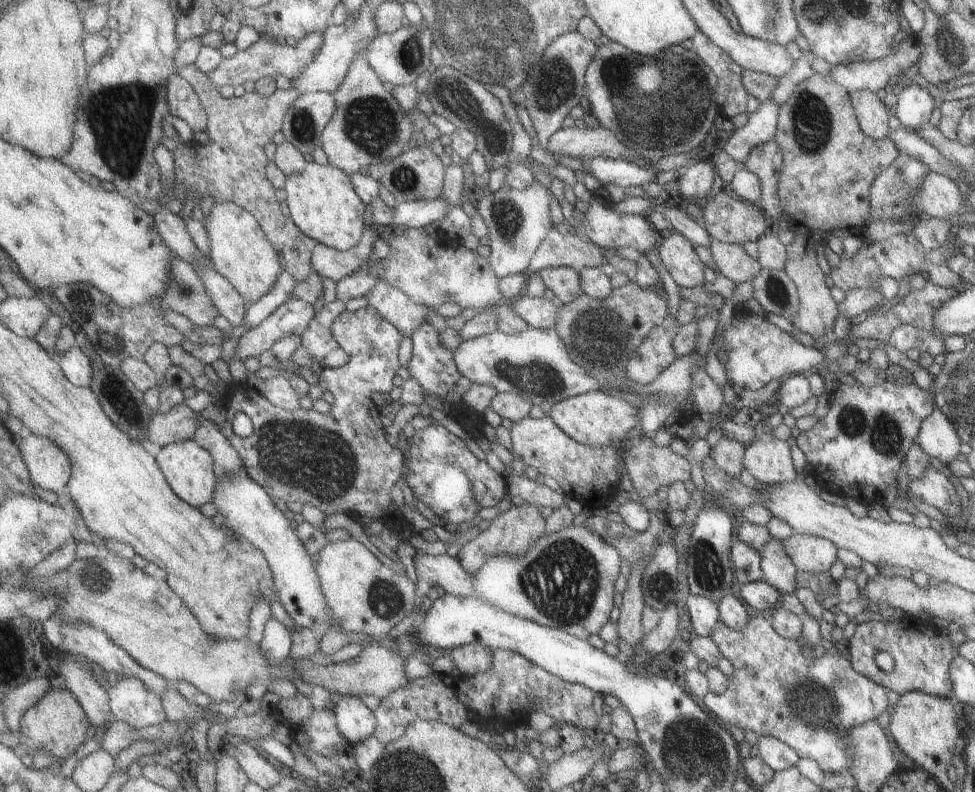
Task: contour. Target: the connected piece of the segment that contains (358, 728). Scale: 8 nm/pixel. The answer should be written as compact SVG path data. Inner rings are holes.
M343 695L335 707L340 732L350 744L370 738L377 729L375 710L371 710L358 695Z

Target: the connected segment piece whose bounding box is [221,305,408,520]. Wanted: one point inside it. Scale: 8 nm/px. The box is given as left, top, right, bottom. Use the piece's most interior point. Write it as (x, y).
(342, 462)

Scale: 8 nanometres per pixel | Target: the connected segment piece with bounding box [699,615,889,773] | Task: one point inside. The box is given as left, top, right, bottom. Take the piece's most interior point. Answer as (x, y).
(808, 703)

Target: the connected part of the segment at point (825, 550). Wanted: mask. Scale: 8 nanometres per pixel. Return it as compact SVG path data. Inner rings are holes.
M794 533L781 540L781 545L797 570L805 573L825 573L837 559L838 547L816 535Z

